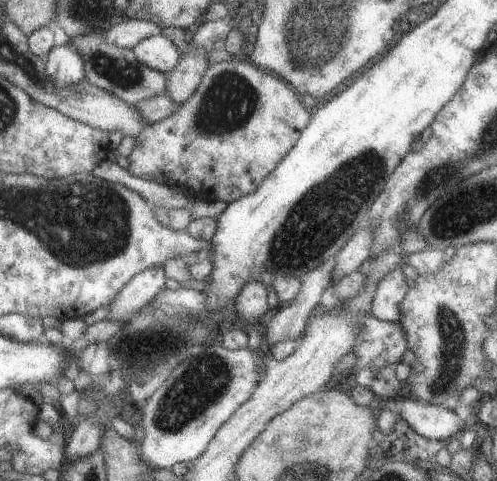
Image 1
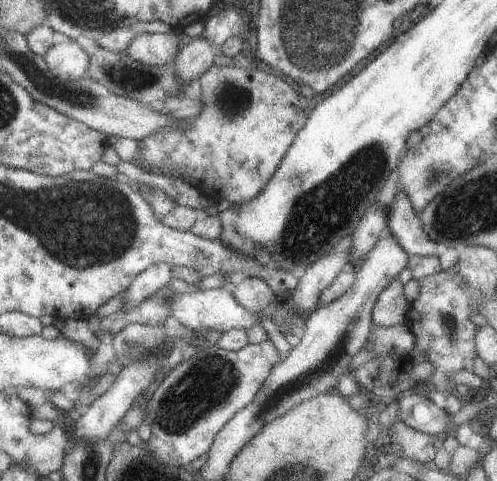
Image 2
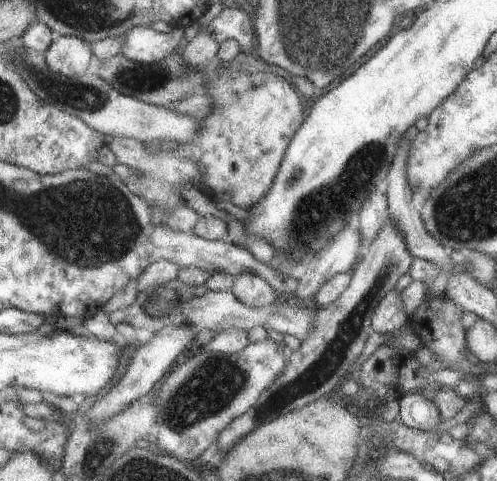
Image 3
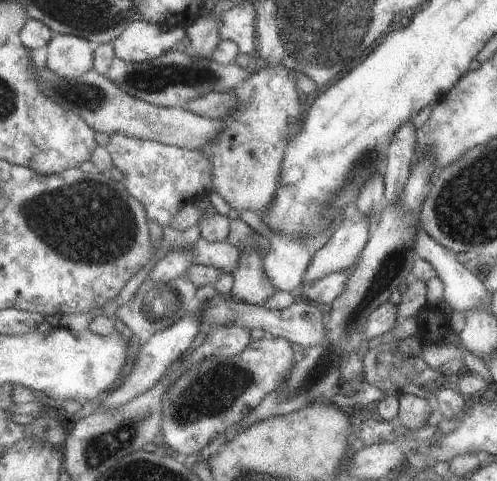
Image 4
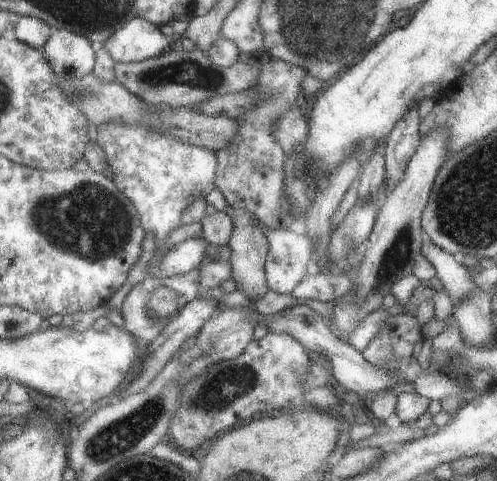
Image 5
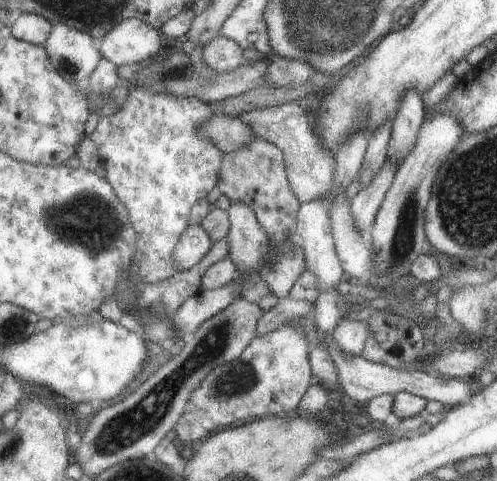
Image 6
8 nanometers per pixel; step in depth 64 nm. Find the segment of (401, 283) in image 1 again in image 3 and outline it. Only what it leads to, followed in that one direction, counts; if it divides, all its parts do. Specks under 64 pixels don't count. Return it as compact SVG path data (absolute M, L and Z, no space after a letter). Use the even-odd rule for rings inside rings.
M391 290L387 296L383 296L381 304L377 304L375 310L371 312L369 330L371 334L389 334L395 332L405 320L407 318L401 310L401 300L395 294L395 290Z

